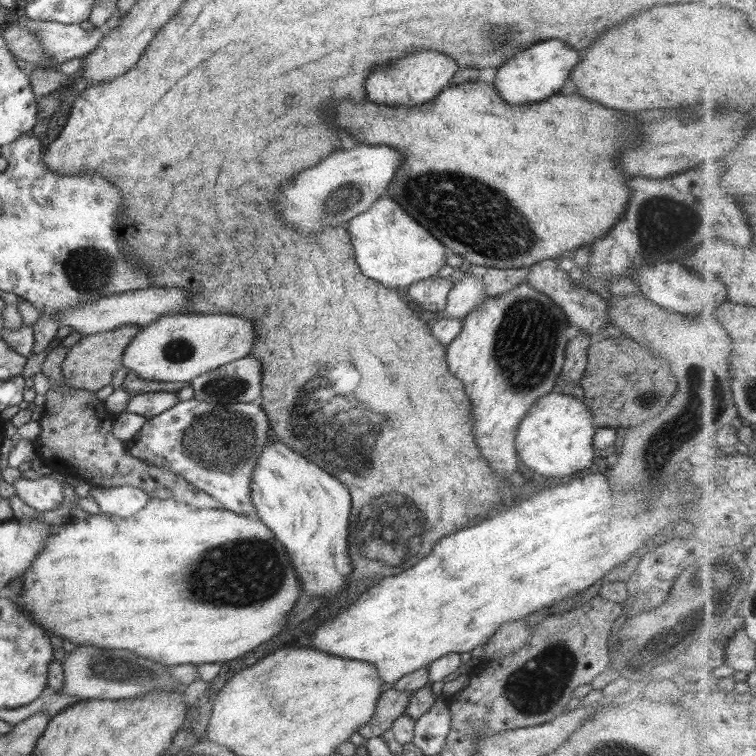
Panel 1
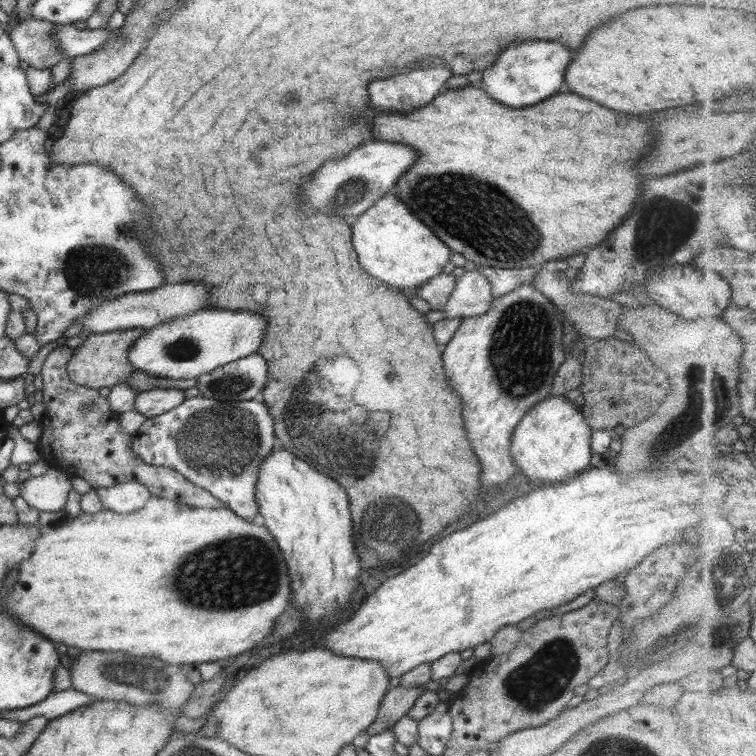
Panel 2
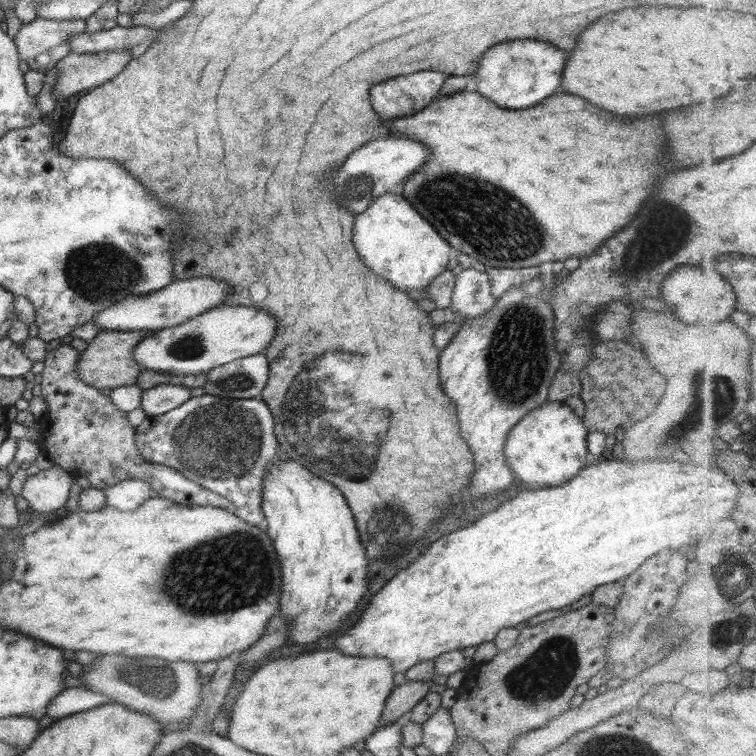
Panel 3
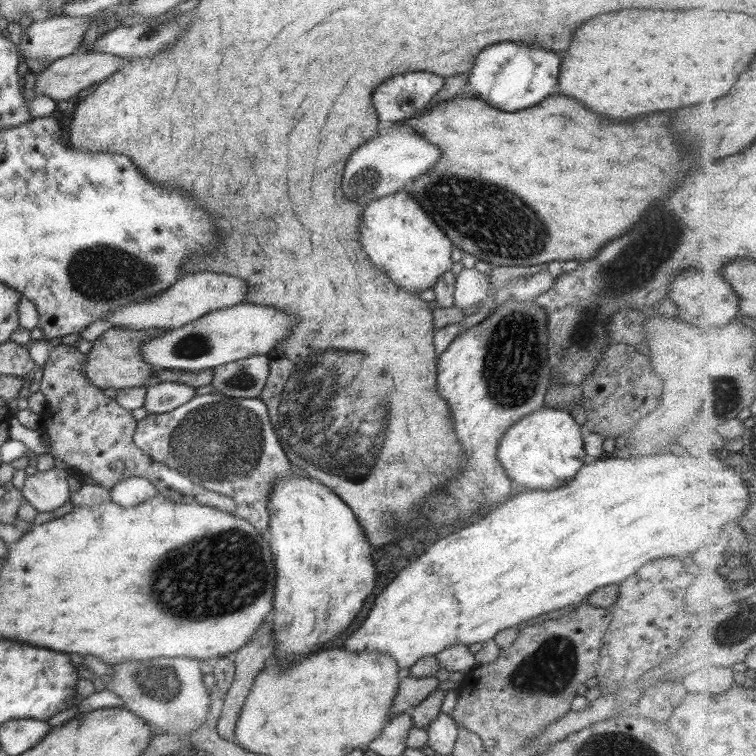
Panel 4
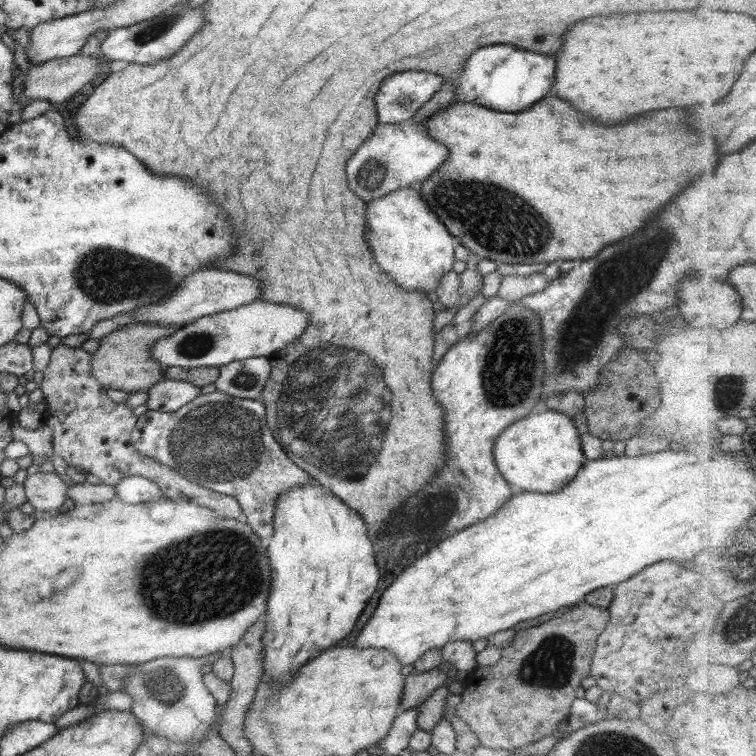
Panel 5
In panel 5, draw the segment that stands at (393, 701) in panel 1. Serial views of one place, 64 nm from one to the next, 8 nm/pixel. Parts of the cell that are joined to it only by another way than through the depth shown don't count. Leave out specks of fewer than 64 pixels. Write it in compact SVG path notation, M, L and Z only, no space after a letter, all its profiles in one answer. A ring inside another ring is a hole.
M438 668L422 673L412 672L404 680L400 710L417 708L432 695L434 690L444 685L446 679L446 673Z

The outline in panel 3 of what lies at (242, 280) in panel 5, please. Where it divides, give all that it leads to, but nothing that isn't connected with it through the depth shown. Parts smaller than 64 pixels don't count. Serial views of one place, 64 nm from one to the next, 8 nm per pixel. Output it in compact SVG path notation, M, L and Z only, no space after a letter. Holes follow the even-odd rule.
M210 276L177 280L168 284L162 290L146 294L144 297L128 298L126 301L106 308L96 315L92 321L101 329L101 332L131 332L136 330L158 331L178 326L188 322L194 316L200 316L206 309L225 305L225 299L231 292L231 284L222 280L215 280Z

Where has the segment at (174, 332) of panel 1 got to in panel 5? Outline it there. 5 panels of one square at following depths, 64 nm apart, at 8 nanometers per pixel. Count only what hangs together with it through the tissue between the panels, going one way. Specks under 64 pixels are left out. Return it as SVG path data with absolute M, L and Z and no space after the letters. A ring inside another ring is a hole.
M255 301L233 310L204 315L182 326L175 334L156 342L151 347L150 357L164 369L171 366L184 369L220 367L245 358L269 357L303 334L308 322L306 316L306 312L286 304Z

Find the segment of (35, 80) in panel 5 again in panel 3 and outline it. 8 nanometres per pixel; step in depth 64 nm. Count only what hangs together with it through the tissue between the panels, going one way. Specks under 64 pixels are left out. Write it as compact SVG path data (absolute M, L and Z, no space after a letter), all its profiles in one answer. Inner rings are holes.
M108 50L106 52L100 52L98 54L80 54L70 52L62 60L58 61L55 65L56 82L52 88L52 94L56 96L72 96L76 92L82 92L84 89L93 89L97 86L102 86L104 83L117 77L122 70L126 69L126 66L133 59L133 50Z

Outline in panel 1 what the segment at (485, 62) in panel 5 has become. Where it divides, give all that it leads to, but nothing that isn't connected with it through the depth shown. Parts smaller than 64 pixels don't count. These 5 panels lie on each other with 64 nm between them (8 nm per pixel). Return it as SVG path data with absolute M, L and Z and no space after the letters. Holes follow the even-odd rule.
M548 39L530 45L526 49L516 51L498 68L494 77L494 88L502 100L510 104L526 104L526 102L542 102L552 94L558 95L560 88L566 84L571 71L578 66L580 52L566 46L565 42L558 39Z

